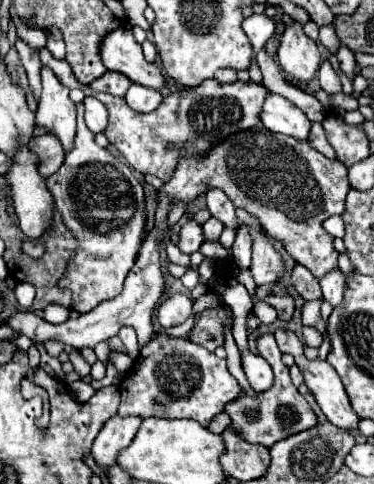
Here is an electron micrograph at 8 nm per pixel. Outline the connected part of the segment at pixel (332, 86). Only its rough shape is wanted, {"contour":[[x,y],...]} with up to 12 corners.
{"contour":[[329,62],[319,68],[319,84],[325,92],[341,92],[341,82]]}

